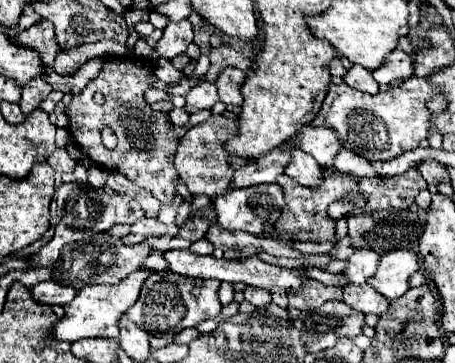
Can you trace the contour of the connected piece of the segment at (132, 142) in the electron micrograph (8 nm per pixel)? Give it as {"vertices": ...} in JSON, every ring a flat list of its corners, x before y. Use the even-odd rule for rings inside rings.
{"vertices":[[108,58,98,78,94,78,66,108,66,116,70,120,74,142,88,154,88,158,106,170,120,172,134,184,148,188,162,204,170,204,176,194,174,182,178,178,172,162,178,134,160,112,156,112,154,118,154,110,142,98,144,92,152,88,154,80,152,68,140,58],[106,126,118,136,118,146,114,150,108,150,100,140,100,132]]}

